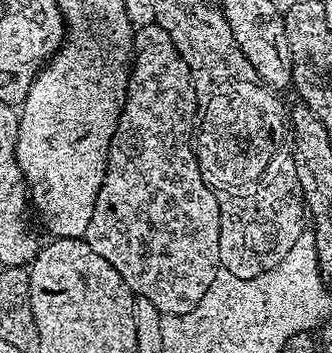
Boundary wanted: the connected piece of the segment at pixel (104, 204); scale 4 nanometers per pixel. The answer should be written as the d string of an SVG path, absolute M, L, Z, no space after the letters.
M148 24L148 26L138 27L137 33L133 38L133 51L135 50L135 67L131 70L131 79L128 82L125 82L125 90L127 86L127 99L122 99L121 109L119 111L119 122L115 126L115 135L111 137L111 148L107 152L107 171L105 172L105 176L103 177L103 183L101 184L101 188L99 189L99 195L97 196L97 200L95 201L95 206L93 208L93 220L89 220L85 223L85 231L87 230L87 234L85 233L85 241L89 244L89 248L93 248L93 252L97 252L97 256L101 256L105 260L109 260L109 264L113 264L113 268L118 272L121 276L121 280L126 284L127 289L131 291L132 295L139 296L139 294L147 294L151 290L151 285L155 282L155 287L151 290L151 302L156 306L157 309L163 313L163 316L175 316L180 312L186 311L189 306L189 302L186 302L183 299L183 290L179 286L175 286L172 290L167 290L167 282L171 282L174 278L179 278L184 274L185 277L191 278L194 274L199 274L199 287L200 291L208 290L212 284L214 284L217 275L220 273L221 267L219 264L219 205L217 204L217 200L215 199L215 193L207 187L205 184L205 180L201 176L201 168L197 164L197 160L195 159L195 152L193 149L193 127L196 123L196 99L195 99L195 83L191 80L191 69L187 67L185 64L185 60L179 55L177 52L177 48L173 44L173 40L169 40L169 36L164 32L159 26L154 24Z

